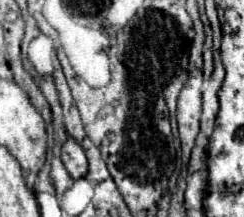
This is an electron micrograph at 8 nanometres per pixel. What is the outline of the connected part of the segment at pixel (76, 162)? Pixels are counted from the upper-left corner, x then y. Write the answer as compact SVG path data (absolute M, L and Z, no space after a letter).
M67 138L67 142L63 144L61 160L63 160L67 172L71 174L71 178L83 178L87 174L87 158L75 138Z

